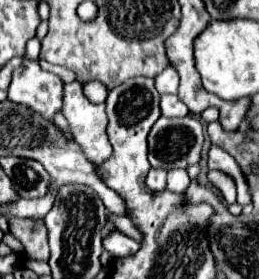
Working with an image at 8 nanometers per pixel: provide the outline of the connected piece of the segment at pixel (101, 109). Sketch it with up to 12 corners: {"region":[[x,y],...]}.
{"region":[[79,81],[65,83],[63,113],[93,163],[112,155],[106,105]]}

